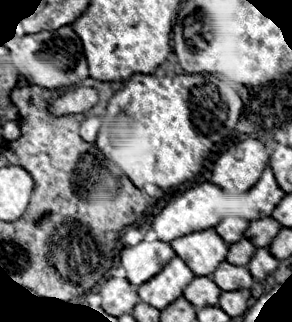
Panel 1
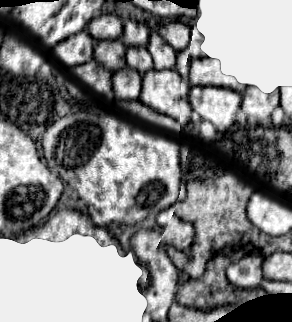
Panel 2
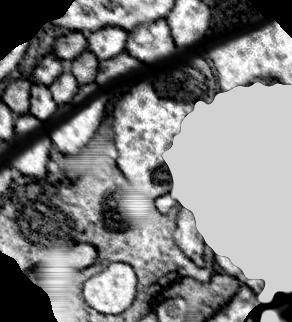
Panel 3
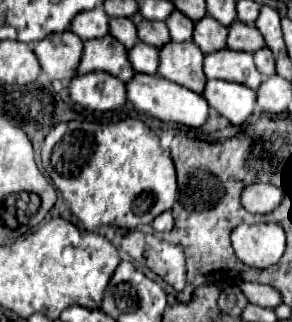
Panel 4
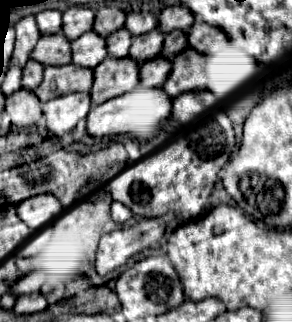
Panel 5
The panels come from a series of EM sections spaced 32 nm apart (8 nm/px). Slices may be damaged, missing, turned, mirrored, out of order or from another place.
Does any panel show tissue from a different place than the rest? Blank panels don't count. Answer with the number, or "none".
none

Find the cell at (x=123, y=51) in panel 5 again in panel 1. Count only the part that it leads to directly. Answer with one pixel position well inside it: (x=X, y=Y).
(x=226, y=276)

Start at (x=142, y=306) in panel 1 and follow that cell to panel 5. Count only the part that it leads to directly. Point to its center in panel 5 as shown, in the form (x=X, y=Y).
(x=32, y=73)

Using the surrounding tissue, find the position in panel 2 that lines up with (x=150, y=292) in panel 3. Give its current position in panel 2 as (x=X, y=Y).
(x=248, y=241)

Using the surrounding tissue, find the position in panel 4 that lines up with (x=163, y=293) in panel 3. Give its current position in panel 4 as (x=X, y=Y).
(x=226, y=282)

